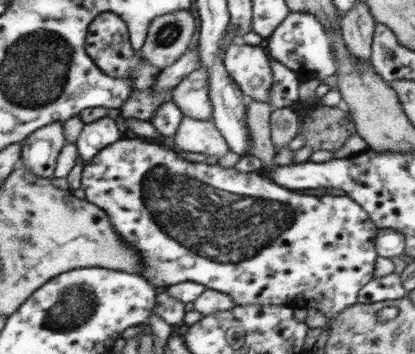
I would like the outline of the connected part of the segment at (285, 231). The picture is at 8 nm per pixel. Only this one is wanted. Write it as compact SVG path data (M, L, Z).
M143 137L121 138L106 149L100 150L92 161L85 162L81 188L86 191L86 199L98 205L108 214L111 224L115 226L116 233L132 247L138 249L140 256L146 261L146 268L140 275L148 279L158 290L166 290L174 284L190 281L202 284L206 286L206 289L228 294L234 300L235 305L284 305L291 309L307 308L307 310L316 308L326 318L332 319L340 311L356 303L360 290L374 278L374 264L379 258L375 247L378 229L359 204L347 195L307 196L288 191L256 172L245 174L236 172L234 167L225 168L218 164L187 162L180 157L178 148L173 147L171 143L148 140Z

